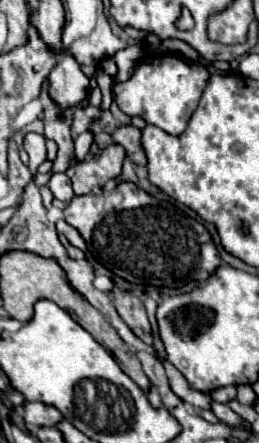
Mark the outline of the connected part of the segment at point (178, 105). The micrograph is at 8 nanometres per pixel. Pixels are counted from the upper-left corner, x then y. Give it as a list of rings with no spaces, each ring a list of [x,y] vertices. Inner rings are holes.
[[[156,53],[140,61],[126,83],[114,85],[114,101],[122,113],[138,115],[146,123],[156,125],[168,135],[178,137],[186,129],[188,119],[194,113],[208,79],[210,71],[206,67],[170,53]]]

